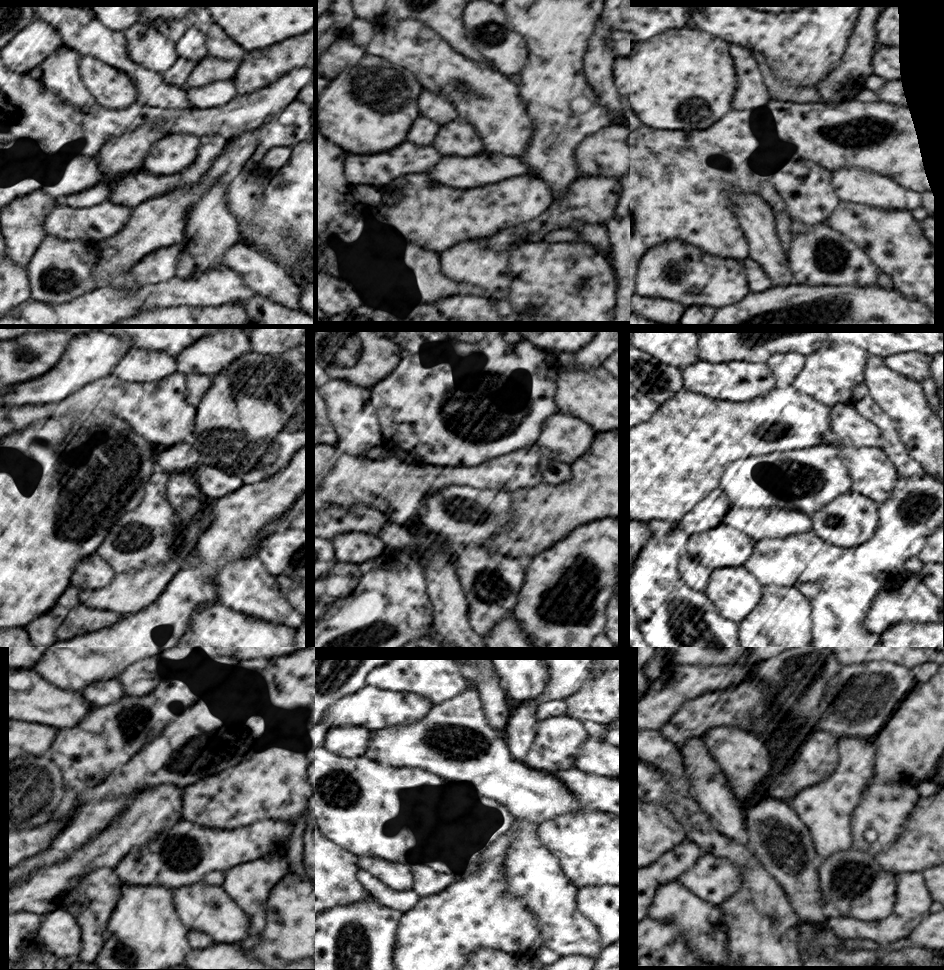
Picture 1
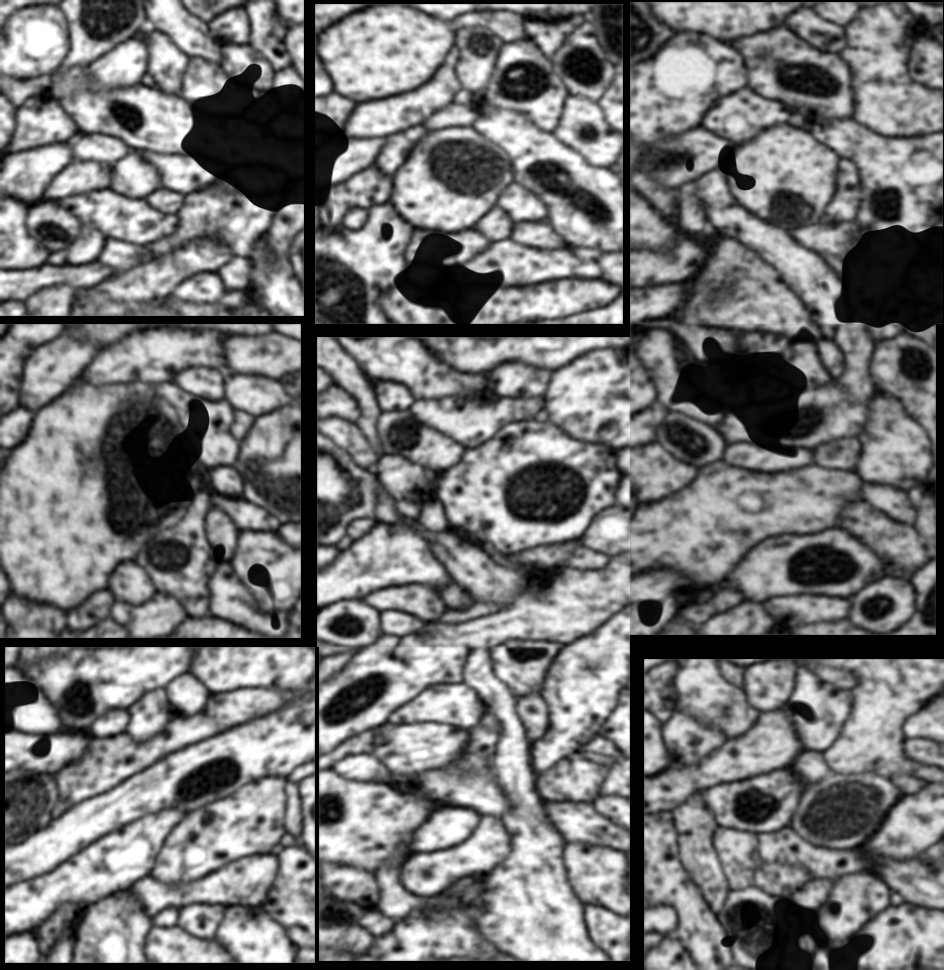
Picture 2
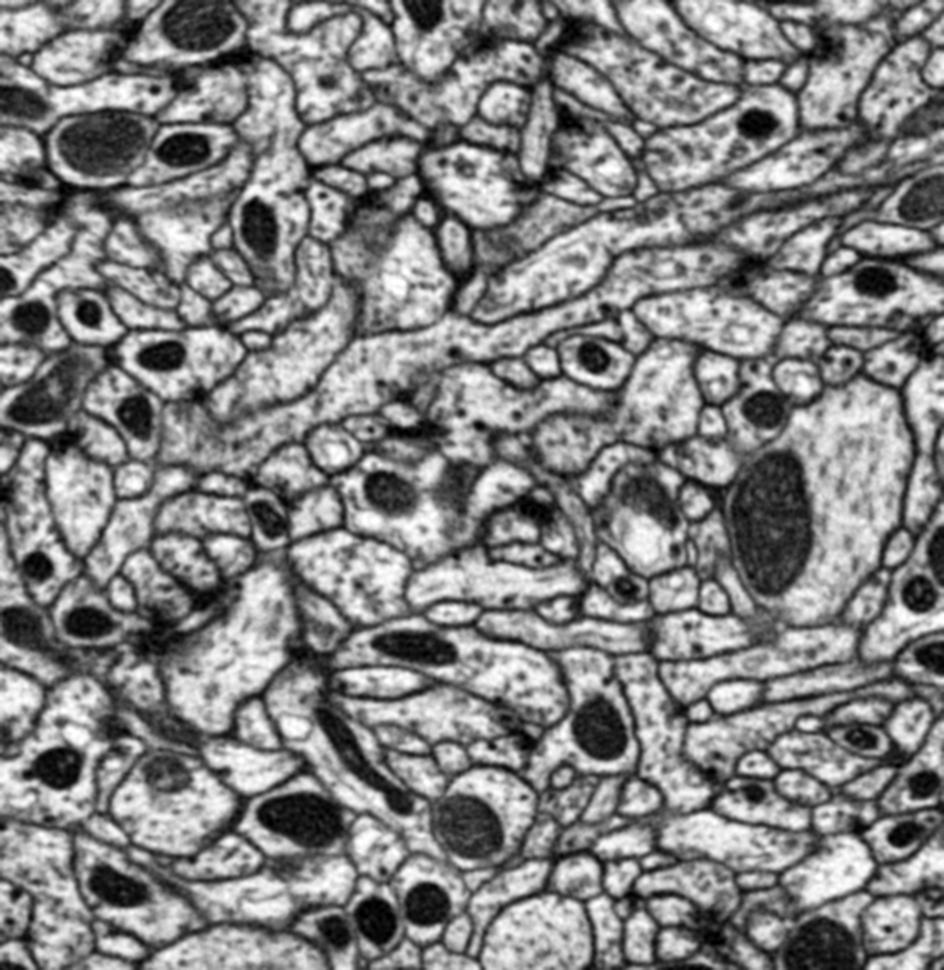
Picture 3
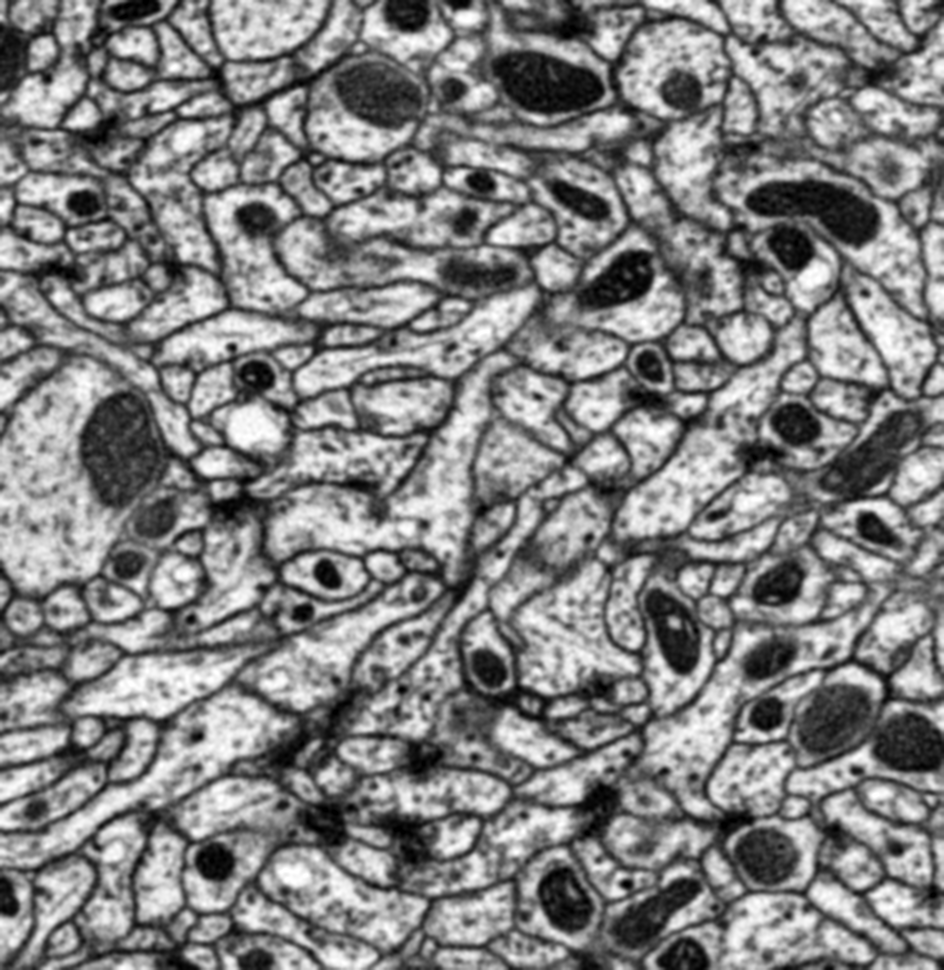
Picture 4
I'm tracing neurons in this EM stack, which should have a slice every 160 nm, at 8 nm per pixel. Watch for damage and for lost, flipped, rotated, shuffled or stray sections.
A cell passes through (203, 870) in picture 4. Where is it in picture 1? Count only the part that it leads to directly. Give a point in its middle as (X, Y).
(274, 783)

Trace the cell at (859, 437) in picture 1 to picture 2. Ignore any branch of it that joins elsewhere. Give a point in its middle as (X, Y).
(893, 501)

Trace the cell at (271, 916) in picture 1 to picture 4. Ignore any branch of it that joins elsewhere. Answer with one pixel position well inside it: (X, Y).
(254, 913)

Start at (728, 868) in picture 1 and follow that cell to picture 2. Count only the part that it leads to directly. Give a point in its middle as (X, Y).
(671, 958)

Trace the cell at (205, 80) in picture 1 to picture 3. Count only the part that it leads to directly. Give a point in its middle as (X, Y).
(582, 875)

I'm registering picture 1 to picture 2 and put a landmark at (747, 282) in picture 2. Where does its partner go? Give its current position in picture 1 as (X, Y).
(654, 189)

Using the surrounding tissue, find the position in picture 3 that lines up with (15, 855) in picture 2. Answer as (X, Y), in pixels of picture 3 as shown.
(935, 153)

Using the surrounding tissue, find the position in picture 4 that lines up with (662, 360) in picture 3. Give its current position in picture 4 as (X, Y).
(255, 584)

